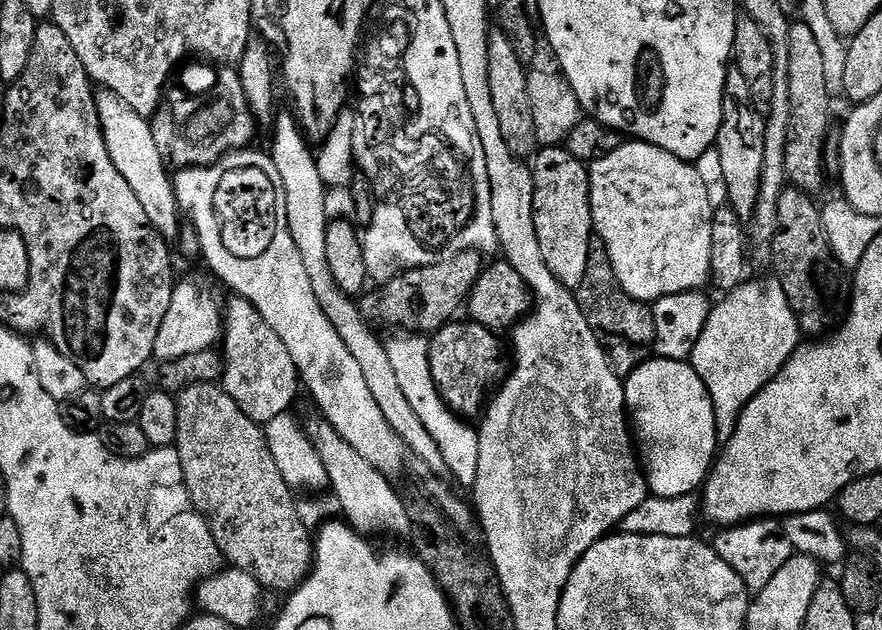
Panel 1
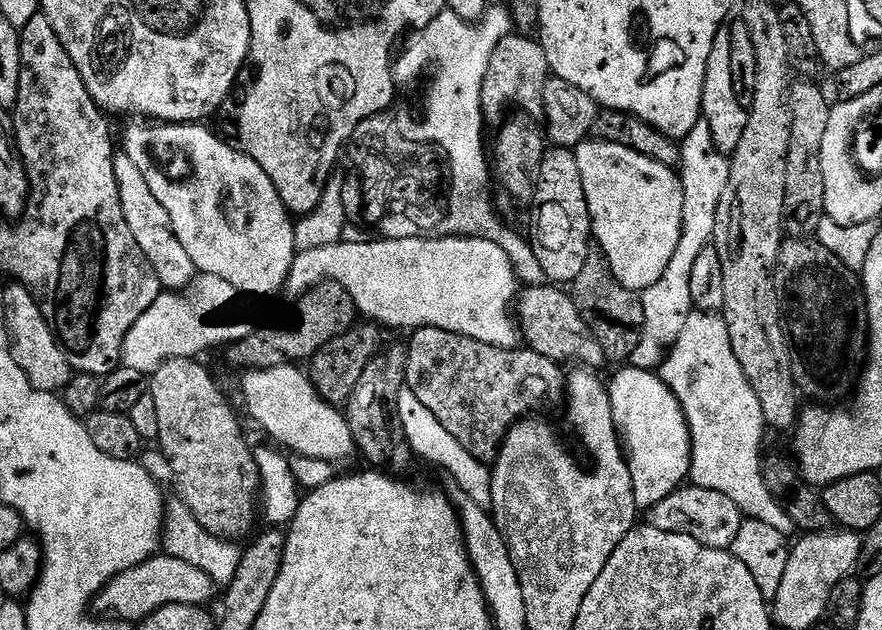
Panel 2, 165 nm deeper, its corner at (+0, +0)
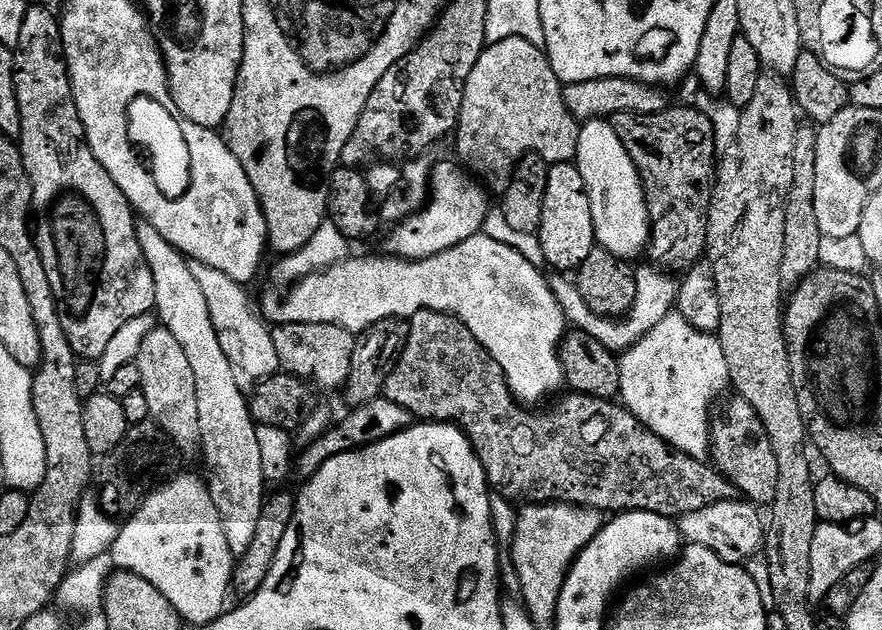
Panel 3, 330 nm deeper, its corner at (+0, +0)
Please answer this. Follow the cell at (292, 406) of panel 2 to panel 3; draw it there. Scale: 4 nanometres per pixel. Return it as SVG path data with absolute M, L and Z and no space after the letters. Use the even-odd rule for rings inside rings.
M192 264L192 273L198 278L198 286L206 294L206 304L210 306L210 320L214 322L214 332L218 334L218 342L222 342L222 350L226 358L230 358L230 366L234 366L234 378L238 378L241 388L255 389L266 378L277 375L281 371L278 350L274 350L272 328L266 323L248 297L249 289L243 284L234 282L222 270L214 270L205 264Z

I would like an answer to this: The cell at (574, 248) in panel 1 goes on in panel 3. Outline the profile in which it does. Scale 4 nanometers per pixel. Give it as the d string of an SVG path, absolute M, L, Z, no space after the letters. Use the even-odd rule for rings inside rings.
M575 163L553 164L549 167L538 235L544 264L560 274L579 270L582 262L586 262L586 258L590 258L592 251L598 247L594 234L594 218L590 214L590 198Z

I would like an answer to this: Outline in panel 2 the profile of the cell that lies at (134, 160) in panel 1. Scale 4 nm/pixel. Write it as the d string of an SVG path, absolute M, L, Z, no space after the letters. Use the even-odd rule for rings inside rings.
M117 155L115 161L118 190L122 198L122 214L126 214L126 226L130 226L130 234L134 234L142 254L146 254L150 266L158 274L161 289L187 289L198 273L190 254L186 254L182 242L178 242L174 234L166 206L162 206L162 202L158 202L158 198L150 194L150 186L146 186L142 170L138 170L138 166L134 166L128 156Z

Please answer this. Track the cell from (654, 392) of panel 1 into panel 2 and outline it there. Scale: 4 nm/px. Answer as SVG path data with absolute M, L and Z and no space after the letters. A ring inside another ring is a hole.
M624 366L607 381L610 410L614 414L616 435L628 458L634 482L637 509L658 506L662 498L674 494L689 479L692 470L692 439L686 414L676 395L655 371Z

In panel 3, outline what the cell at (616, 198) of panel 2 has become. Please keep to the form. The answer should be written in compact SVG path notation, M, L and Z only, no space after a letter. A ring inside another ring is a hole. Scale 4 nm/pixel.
M586 120L581 123L574 163L582 174L582 182L586 186L590 198L590 214L594 218L594 234L597 245L610 250L610 254L614 254L618 258L629 262L635 261L635 256L639 252L643 253L652 239L652 219L648 213L648 203L644 197L644 187L640 181L638 170L630 158L630 154L626 154L626 146L622 146L622 138L618 138L618 134L614 134L608 120Z

